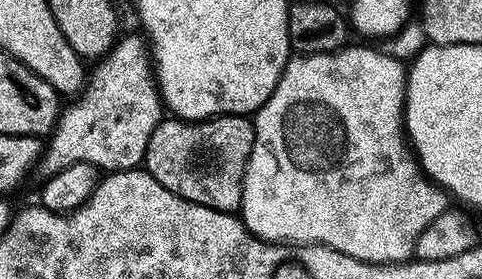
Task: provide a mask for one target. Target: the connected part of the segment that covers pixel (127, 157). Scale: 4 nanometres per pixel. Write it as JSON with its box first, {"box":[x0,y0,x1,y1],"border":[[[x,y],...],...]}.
{"box":[39,34,163,177],"border":[[[141,34],[124,36],[122,35],[113,47],[92,65],[83,91],[79,98],[72,101],[74,104],[66,103],[62,107],[61,115],[57,118],[57,127],[48,137],[39,157],[39,172],[41,168],[42,177],[59,174],[59,170],[75,162],[87,162],[98,170],[110,173],[136,168],[144,161],[147,142],[151,142],[151,134],[155,134],[163,119],[163,101],[146,37]]]}

